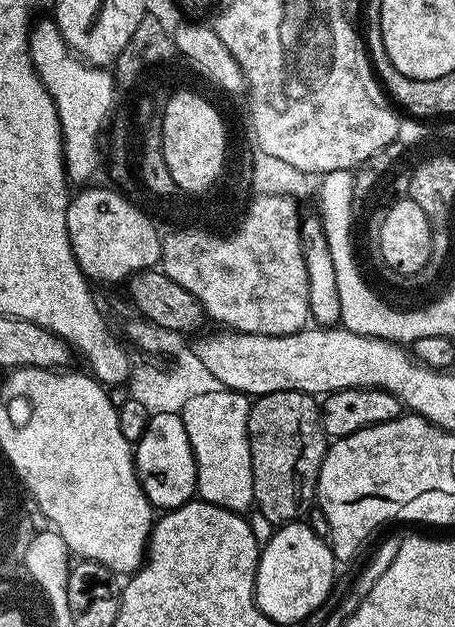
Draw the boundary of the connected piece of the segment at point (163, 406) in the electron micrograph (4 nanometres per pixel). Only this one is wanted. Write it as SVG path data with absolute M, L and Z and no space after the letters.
M143 318L136 319L136 322L130 323L126 328L127 338L134 342L135 346L148 352L156 352L164 354L168 351L179 350L178 358L182 361L183 368L187 371L186 374L164 374L156 373L154 369L142 366L135 367L131 371L131 376L128 380L129 397L139 401L152 414L173 413L179 414L182 411L184 404L188 400L192 400L193 396L202 396L207 392L214 392L221 389L219 381L212 376L212 372L200 362L200 358L196 356L193 347L188 345L185 335L174 332L172 329L162 328Z

